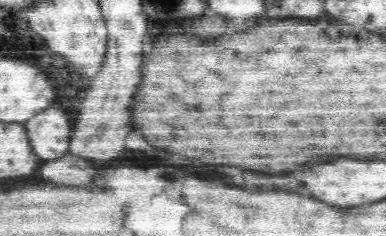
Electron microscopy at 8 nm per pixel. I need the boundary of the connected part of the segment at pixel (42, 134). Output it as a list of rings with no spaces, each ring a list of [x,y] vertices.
[[[48,108],[25,122],[32,148],[40,158],[54,160],[67,156],[72,134],[68,112]]]

